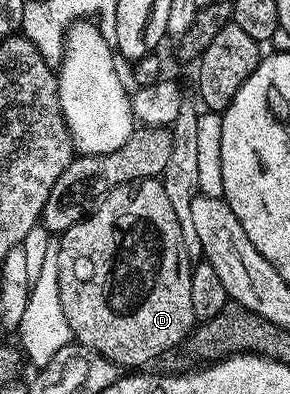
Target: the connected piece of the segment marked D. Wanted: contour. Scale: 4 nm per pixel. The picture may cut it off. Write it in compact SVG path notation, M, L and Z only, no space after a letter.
M160 178L140 179L137 183L124 183L106 193L105 198L89 212L85 218L80 219L71 229L60 232L59 235L59 259L58 259L58 287L59 304L63 307L63 314L70 326L72 338L82 347L89 347L95 353L102 355L116 363L121 369L141 369L144 363L160 357L164 351L177 347L188 340L194 326L191 305L191 277L193 268L189 255L190 248L183 245L183 229L179 229L179 217L175 217L175 208L167 198L167 189L163 189Z

